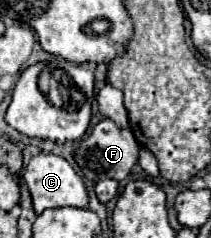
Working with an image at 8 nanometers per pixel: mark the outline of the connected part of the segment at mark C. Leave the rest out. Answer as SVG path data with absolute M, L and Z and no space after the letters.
M53 153L35 155L23 173L23 181L29 187L29 193L33 199L33 209L37 215L41 215L45 209L57 209L57 207L81 207L83 209L89 203L83 179L59 155L53 155Z

